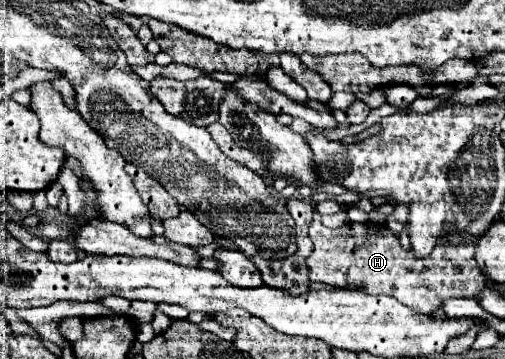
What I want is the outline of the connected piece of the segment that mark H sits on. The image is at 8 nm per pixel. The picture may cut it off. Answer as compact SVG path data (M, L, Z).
M318 212L313 215L309 236L314 249L307 258L306 265L310 268L312 282L324 282L330 286L340 286L340 288L362 288L368 294L388 294L422 314L434 314L442 306L442 300L446 298L478 298L480 290L486 288L488 284L488 280L482 278L482 272L476 266L474 244L448 246L446 240L440 240L440 244L434 248L434 252L428 258L416 258L412 252L402 250L398 236L394 236L392 230L388 230L388 226L372 224L370 228L370 224L348 222L340 228L330 229L322 224Z

